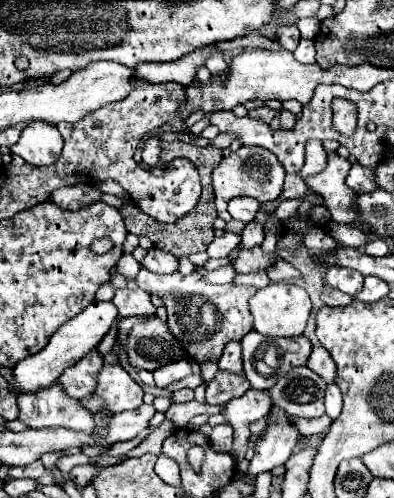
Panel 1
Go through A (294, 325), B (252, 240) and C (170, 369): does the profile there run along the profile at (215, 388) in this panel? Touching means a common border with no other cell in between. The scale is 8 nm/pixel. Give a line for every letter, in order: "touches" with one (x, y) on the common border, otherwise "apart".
A: apart
B: apart
C: apart

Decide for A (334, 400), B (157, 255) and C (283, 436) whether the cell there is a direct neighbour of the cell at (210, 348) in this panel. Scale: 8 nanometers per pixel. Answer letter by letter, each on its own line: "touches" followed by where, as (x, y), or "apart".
A: apart
B: touches (158, 273)
C: apart

